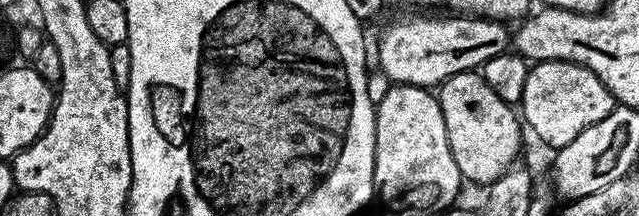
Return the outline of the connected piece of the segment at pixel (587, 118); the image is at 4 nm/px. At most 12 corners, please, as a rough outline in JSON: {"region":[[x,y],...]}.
{"region":[[533,63],[519,111],[550,149],[614,106],[578,63]]}

